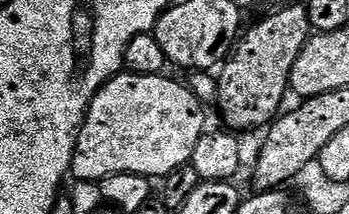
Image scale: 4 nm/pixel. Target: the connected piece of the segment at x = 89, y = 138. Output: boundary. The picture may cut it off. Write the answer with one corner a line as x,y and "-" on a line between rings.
122,72
114,74
106,82
105,87
91,100
81,122
81,131
77,133
72,177
93,184
100,184
107,176
116,174
138,174
150,180
161,180
166,174
175,172
175,168
192,163
195,144
199,144
202,134
207,130
206,107
184,81
176,82
173,78
165,77
164,73
141,75

